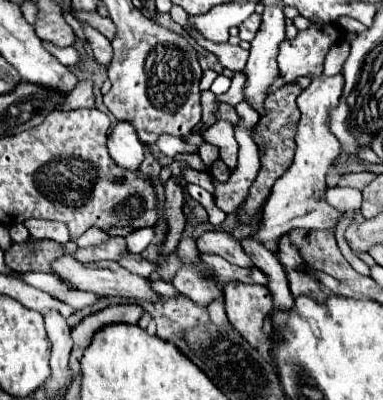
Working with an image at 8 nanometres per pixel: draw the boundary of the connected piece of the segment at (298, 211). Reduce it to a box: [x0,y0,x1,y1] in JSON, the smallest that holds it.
[249,76,343,244]

